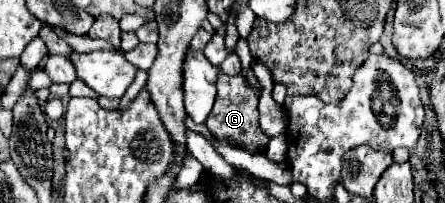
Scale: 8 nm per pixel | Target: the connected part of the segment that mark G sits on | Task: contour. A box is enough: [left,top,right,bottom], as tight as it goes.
[206,70,272,154]

